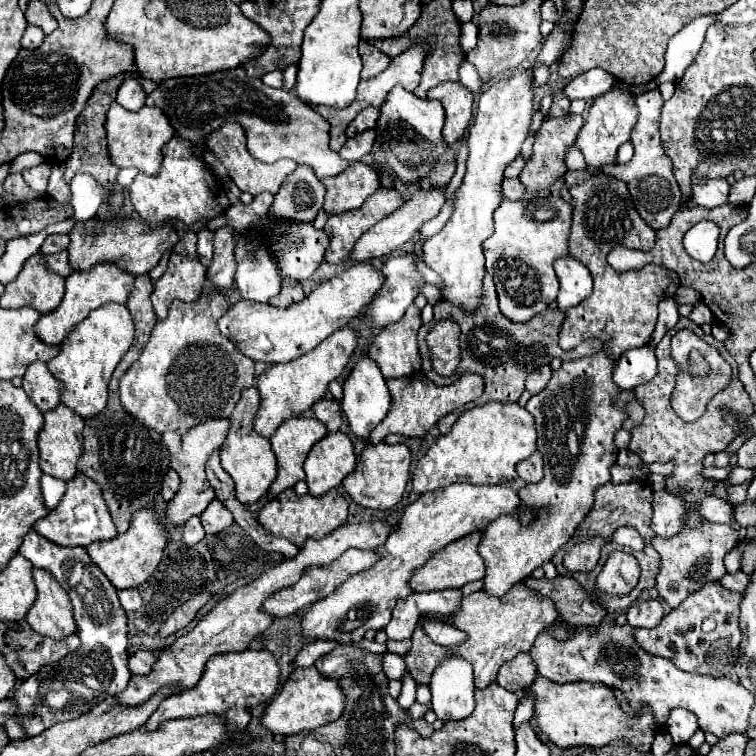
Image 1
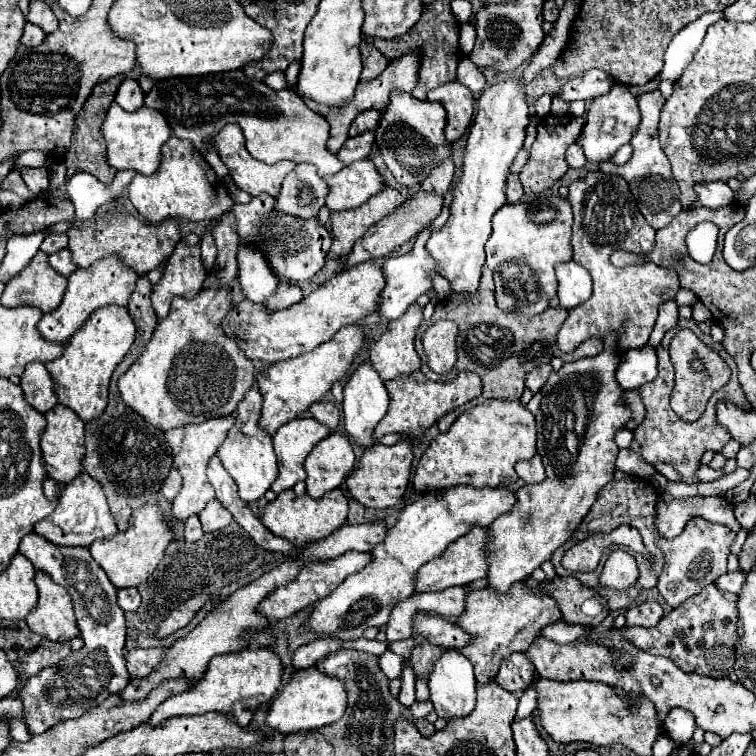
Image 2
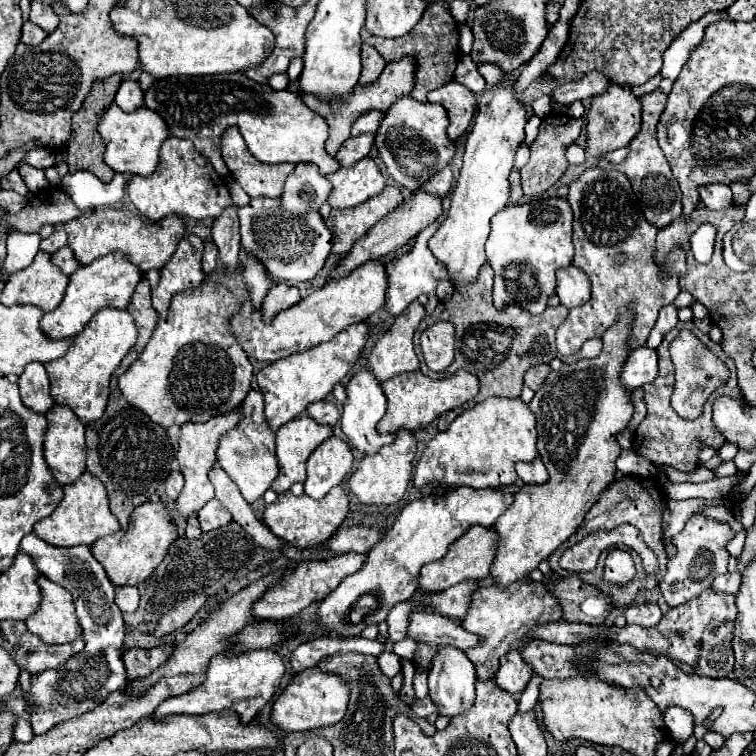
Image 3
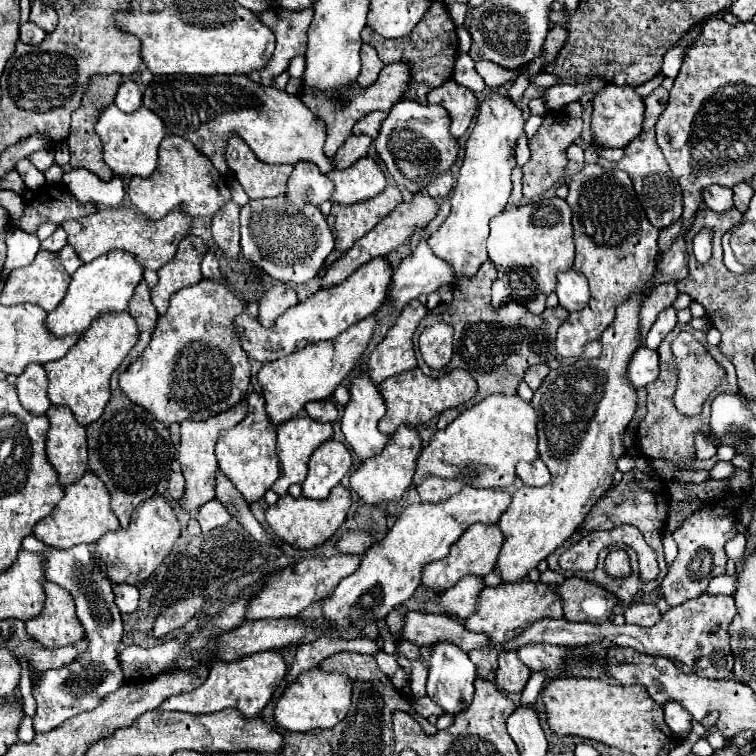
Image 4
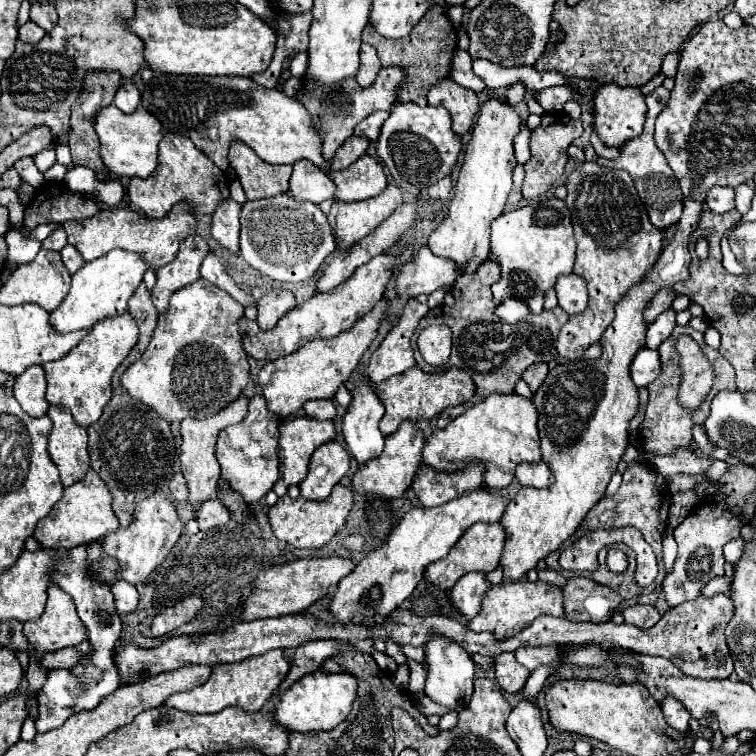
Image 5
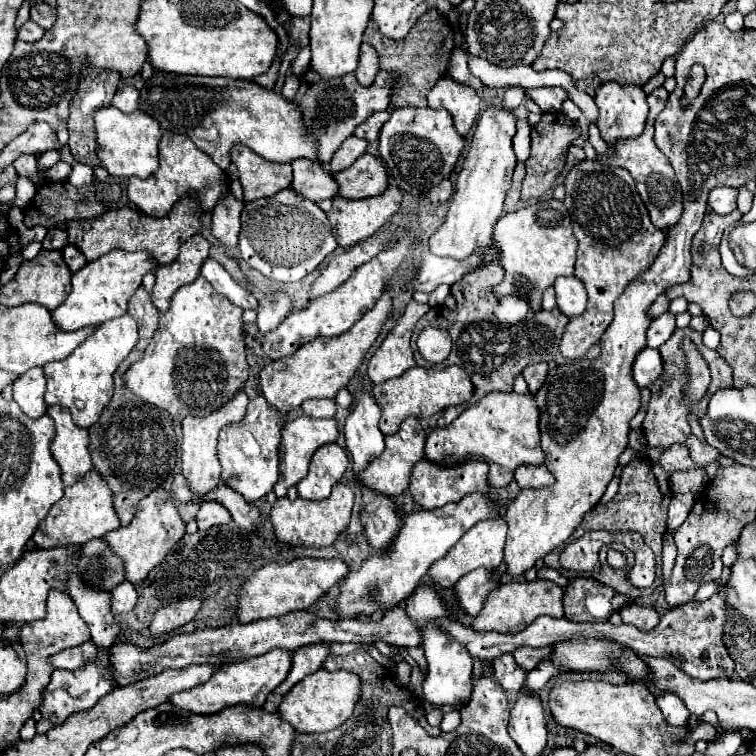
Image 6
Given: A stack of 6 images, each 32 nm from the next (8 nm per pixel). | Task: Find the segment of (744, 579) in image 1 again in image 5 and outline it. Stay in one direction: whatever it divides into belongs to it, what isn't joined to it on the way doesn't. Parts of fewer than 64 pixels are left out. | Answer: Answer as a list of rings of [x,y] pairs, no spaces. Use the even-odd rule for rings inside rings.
[[[718,576],[712,578],[704,588],[702,588],[702,596],[714,596],[714,594],[728,594],[732,592],[732,578],[728,576]]]

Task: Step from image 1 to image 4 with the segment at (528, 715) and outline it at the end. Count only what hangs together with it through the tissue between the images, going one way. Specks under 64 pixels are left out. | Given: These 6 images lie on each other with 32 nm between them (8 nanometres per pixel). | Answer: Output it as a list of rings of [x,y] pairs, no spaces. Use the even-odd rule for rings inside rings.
[[[534,672],[534,674],[530,676],[530,680],[528,680],[528,684],[526,684],[524,692],[522,692],[522,698],[520,698],[520,706],[528,708],[528,706],[532,706],[532,704],[536,702],[536,698],[538,698],[538,694],[540,694],[540,690],[542,690],[542,682],[544,682],[544,680],[546,680],[546,678],[544,678],[542,672]]]

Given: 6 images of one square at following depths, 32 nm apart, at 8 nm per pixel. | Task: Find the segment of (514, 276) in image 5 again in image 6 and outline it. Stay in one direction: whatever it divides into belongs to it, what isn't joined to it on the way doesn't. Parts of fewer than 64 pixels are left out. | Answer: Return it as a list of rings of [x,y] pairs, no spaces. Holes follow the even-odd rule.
[[[540,200],[534,206],[504,214],[492,232],[492,244],[500,252],[504,280],[494,286],[494,294],[518,296],[528,300],[534,312],[542,308],[542,292],[554,284],[558,276],[572,276],[576,262],[576,238],[572,234],[570,214],[560,200]]]

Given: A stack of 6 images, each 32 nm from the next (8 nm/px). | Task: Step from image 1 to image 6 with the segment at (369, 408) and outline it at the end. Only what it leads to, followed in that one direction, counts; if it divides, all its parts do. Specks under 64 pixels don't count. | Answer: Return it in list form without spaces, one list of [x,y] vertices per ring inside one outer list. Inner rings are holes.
[[[360,390],[354,398],[350,414],[344,424],[346,448],[352,458],[354,472],[360,472],[378,458],[384,450],[384,434],[378,428],[382,408],[376,398],[366,390]]]

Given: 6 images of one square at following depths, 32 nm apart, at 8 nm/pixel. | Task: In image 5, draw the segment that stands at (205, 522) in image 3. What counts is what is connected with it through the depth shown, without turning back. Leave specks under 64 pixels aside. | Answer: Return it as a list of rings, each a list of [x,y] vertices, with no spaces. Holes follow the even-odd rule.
[[[212,498],[208,502],[204,502],[198,510],[198,524],[200,524],[200,530],[210,530],[210,528],[216,528],[216,526],[222,526],[222,524],[228,524],[230,520],[230,510],[218,500],[218,498]]]

